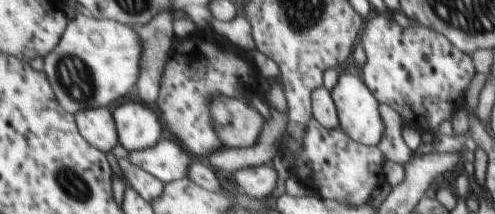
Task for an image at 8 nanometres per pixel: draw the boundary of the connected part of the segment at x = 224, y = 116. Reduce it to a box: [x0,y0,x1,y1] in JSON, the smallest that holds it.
[212,97,267,149]

